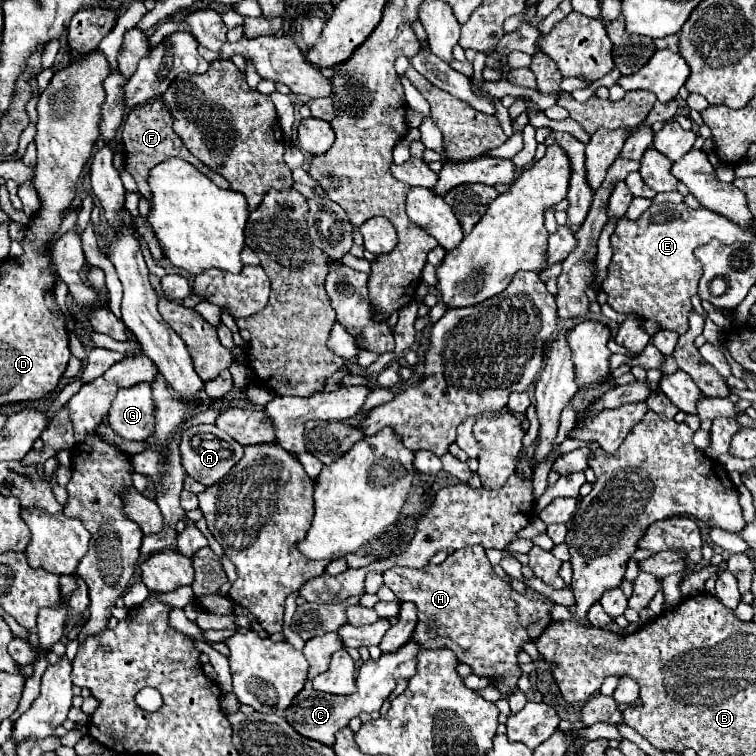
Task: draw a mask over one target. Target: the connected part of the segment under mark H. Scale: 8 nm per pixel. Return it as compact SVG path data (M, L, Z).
M467 546L461 550L455 550L447 556L447 560L439 566L429 564L423 570L411 570L395 566L387 572L383 572L385 584L395 592L395 596L401 602L415 602L417 604L417 628L415 628L415 640L423 648L451 648L461 662L469 664L473 668L473 674L477 676L489 676L495 680L497 688L503 688L507 696L511 696L517 690L517 678L521 674L517 666L517 652L525 642L533 642L539 632L551 622L549 608L551 600L547 600L543 594L527 588L527 594L517 594L513 588L509 588L493 570L489 560L485 558L483 546Z

